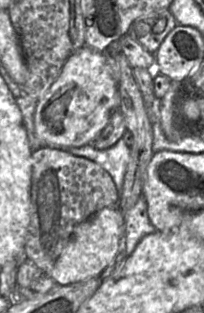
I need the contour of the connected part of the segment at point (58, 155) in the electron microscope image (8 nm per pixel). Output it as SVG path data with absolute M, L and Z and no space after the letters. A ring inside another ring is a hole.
M41 147L32 153L31 219L24 246L24 258L31 260L50 277L57 259L77 225L106 207L118 206L119 191L111 176L97 163L70 154L66 149Z

